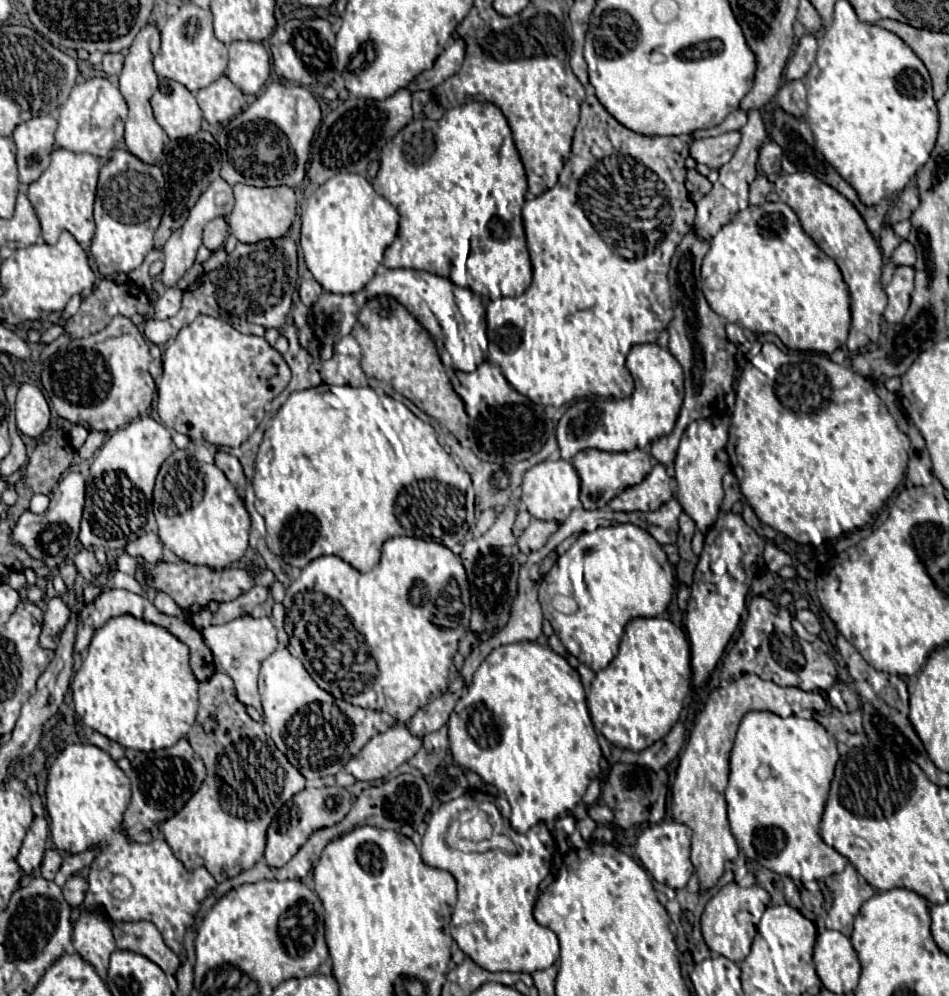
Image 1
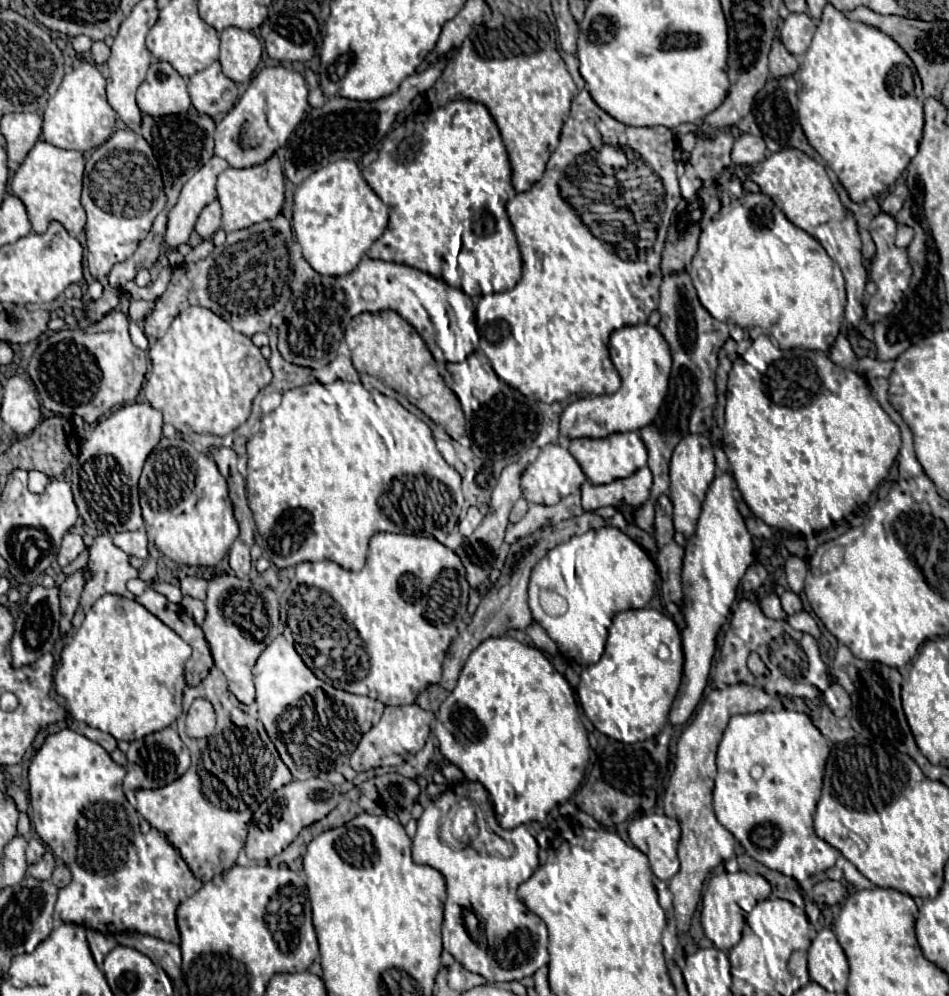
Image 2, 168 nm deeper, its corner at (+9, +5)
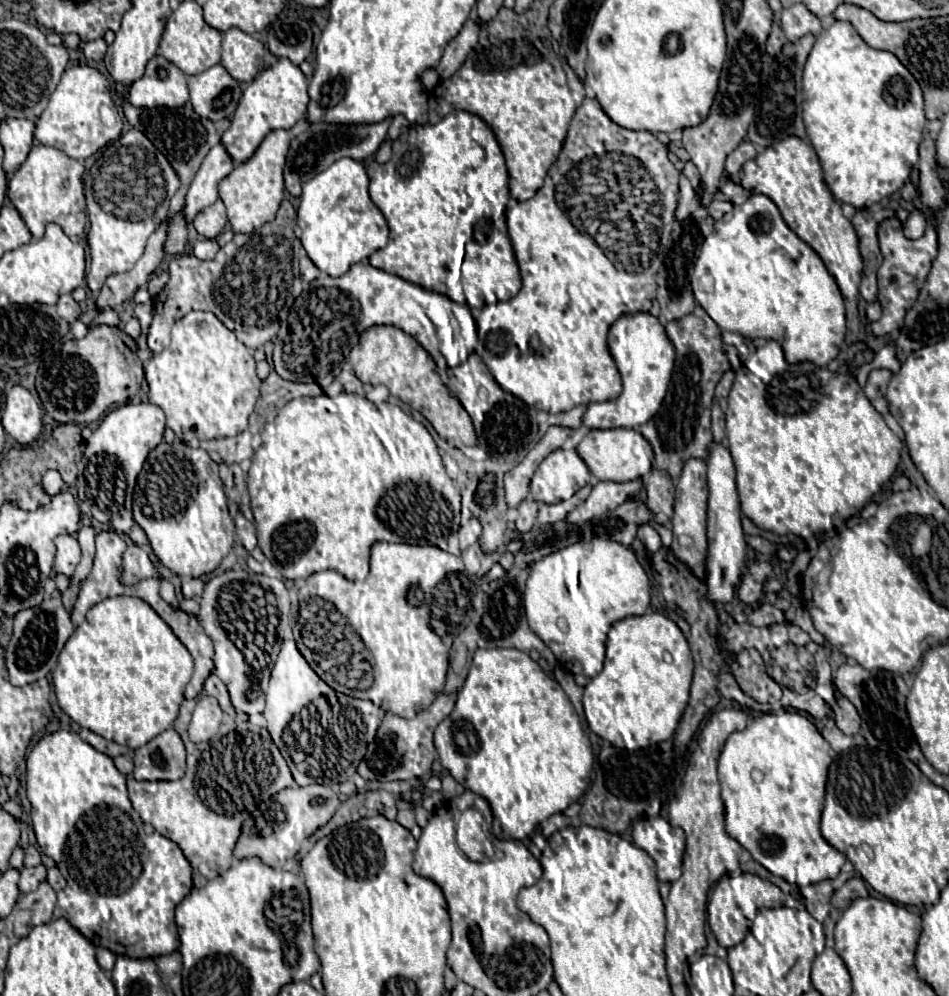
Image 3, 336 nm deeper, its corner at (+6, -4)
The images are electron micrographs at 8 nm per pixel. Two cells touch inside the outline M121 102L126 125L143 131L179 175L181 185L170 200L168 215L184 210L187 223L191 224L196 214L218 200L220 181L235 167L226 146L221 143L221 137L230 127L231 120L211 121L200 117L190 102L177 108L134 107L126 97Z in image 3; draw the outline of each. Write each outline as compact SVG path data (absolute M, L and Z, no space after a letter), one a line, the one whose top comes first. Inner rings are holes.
M126 97L121 102L125 119L127 119L126 125L143 131L146 137L150 138L154 147L164 154L179 175L181 185L169 203L168 215L175 215L177 211L183 210L188 188L191 185L191 181L194 180L199 165L202 165L203 158L206 157L214 145L221 142L221 137L230 127L231 120L224 118L219 121L211 121L211 119L206 119L206 117L200 117L194 111L190 102L177 108L134 107Z
M218 142L206 157L191 181L183 206L188 224L205 207L213 205L219 198L219 184L234 169L235 164L226 146Z

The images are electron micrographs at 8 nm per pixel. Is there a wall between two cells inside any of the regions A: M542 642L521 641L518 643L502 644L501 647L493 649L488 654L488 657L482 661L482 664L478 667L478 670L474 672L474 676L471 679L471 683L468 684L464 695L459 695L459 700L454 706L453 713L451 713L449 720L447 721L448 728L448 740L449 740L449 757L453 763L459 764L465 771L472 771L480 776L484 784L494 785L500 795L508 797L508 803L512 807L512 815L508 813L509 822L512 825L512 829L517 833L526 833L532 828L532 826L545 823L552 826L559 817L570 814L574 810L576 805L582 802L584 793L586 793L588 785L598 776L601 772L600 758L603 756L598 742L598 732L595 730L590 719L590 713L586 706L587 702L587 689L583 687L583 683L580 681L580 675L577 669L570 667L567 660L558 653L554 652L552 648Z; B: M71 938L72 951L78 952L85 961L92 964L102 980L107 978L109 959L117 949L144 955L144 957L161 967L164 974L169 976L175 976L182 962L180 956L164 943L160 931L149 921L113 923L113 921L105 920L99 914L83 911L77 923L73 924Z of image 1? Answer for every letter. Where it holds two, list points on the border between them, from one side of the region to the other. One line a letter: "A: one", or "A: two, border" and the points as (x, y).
A: one
B: two, border (108, 920), (107, 923), (111, 928), (117, 948)

